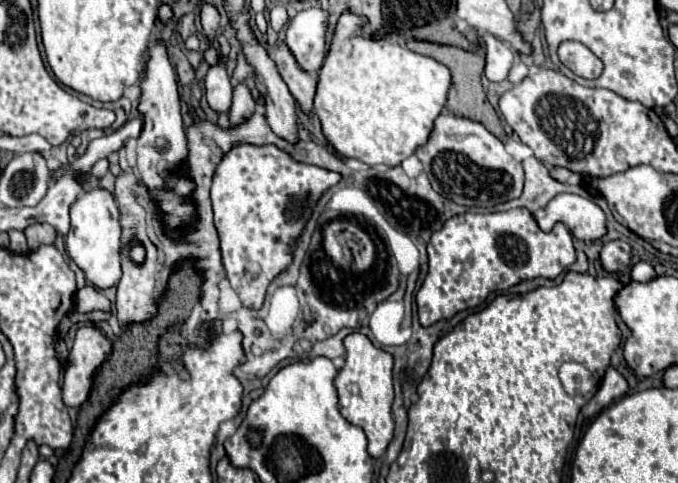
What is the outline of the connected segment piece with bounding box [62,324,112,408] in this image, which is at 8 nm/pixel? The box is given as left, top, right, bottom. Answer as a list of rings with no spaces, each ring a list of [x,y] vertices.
[[[94,324],[76,330],[74,346],[68,356],[68,366],[62,384],[66,406],[78,408],[82,402],[86,402],[92,388],[94,372],[108,358],[110,350],[110,340],[102,334],[100,328],[94,328]]]

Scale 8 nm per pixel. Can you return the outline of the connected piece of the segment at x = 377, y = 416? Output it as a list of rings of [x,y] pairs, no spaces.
[[[352,332],[350,336],[346,336],[344,344],[346,344],[346,364],[338,372],[334,382],[338,390],[338,398],[340,398],[340,412],[350,424],[360,426],[364,430],[368,438],[368,454],[372,458],[382,458],[394,436],[394,418],[392,418],[392,400],[394,400],[392,362],[394,358],[382,348],[376,348],[360,332]]]

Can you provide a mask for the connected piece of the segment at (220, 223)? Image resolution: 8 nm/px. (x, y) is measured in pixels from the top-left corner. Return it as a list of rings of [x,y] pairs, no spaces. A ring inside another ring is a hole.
[[[236,146],[232,154],[226,154],[220,166],[214,172],[212,182],[212,206],[214,206],[214,224],[220,234],[220,248],[224,268],[230,280],[230,286],[238,294],[244,306],[260,308],[266,296],[266,286],[280,274],[292,260],[290,244],[294,238],[302,234],[306,220],[312,214],[318,198],[332,186],[340,182],[340,174],[318,168],[318,166],[304,166],[284,154],[276,146]]]

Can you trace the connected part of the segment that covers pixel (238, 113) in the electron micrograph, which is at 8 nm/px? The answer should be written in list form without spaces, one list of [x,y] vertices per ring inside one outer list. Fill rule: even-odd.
[[[240,82],[238,86],[234,86],[234,94],[232,94],[232,108],[230,108],[230,124],[236,126],[236,122],[242,122],[246,116],[250,116],[254,112],[254,98],[252,92],[248,90],[248,86],[244,82]]]

